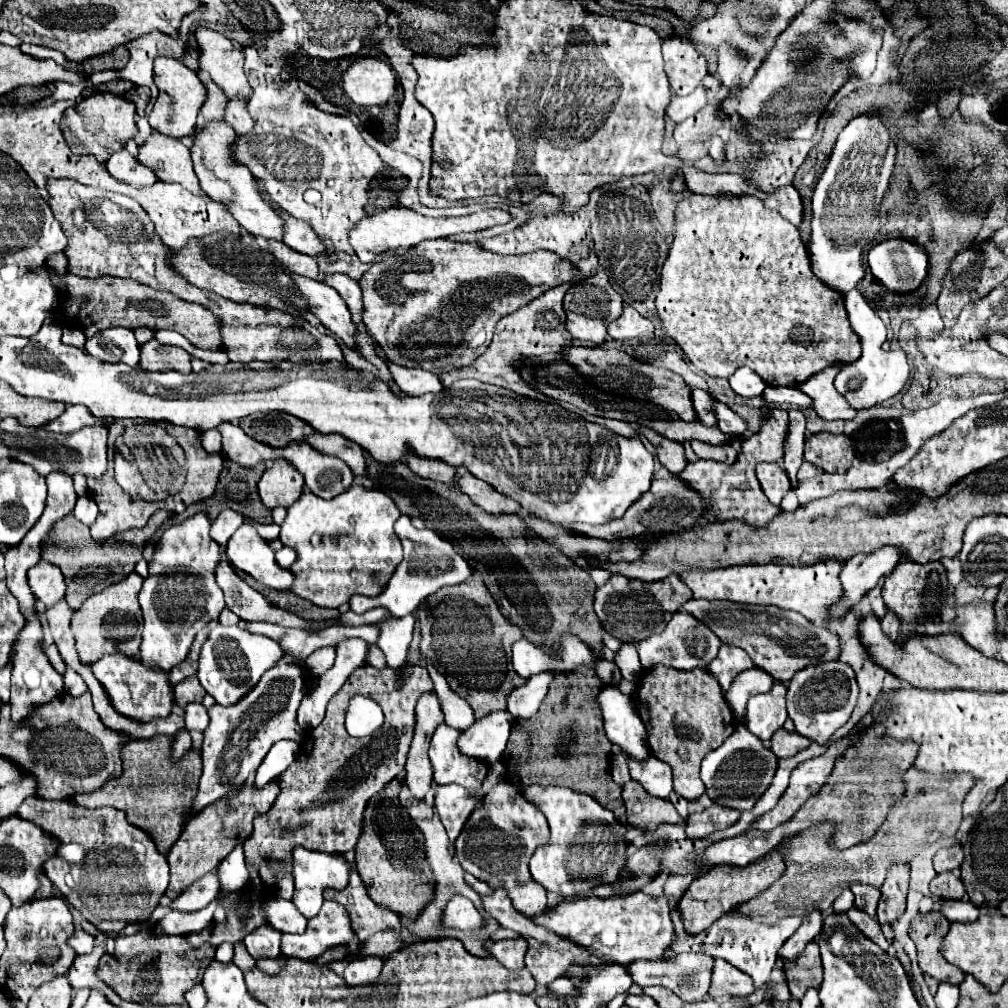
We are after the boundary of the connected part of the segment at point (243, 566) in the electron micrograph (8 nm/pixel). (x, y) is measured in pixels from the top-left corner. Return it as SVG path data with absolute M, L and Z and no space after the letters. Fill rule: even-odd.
M241 526L227 542L229 562L273 590L289 590L295 576L275 564L275 552L253 526Z

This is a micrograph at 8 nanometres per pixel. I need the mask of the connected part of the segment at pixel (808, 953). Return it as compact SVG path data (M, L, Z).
M809 942L809 950L805 950L795 962L787 962L783 970L791 996L797 1000L801 1000L809 988L819 988L823 980L823 968L817 942Z

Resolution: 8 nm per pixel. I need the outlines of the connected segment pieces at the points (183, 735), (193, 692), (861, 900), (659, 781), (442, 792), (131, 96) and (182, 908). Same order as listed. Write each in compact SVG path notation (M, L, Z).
M187 729L179 730L174 735L173 760L183 758L183 754L192 747L192 739Z
M191 676L191 678L175 684L173 692L175 692L175 702L181 710L185 710L185 706L191 702L201 702L203 696L207 694L205 688L201 686L201 682L197 680L197 676Z
M851 884L851 892L855 894L855 908L865 910L867 914L875 916L877 914L877 904L879 904L879 896L881 892L869 884Z
M651 756L649 762L641 762L641 764L637 764L631 758L627 758L627 762L629 762L631 778L637 780L641 786L645 786L649 794L659 798L667 798L671 794L673 778L671 778L671 768L667 768L665 762L657 760L655 756Z
M447 784L447 786L437 786L437 796L435 796L435 808L439 812L439 818L447 830L447 836L451 842L457 840L461 834L469 814L483 806L485 798L475 798L473 794L467 794L463 786Z
M135 86L133 90L129 90L129 92L125 94L125 98L131 100L131 102L137 106L137 114L143 116L145 106L147 106L147 102L149 102L149 88L145 88L145 86Z
M217 872L205 874L195 884L191 884L187 890L183 890L183 894L179 898L175 898L169 904L169 908L171 910L179 910L179 912L197 912L197 910L203 910L203 908L207 908L215 900L217 888L219 888Z

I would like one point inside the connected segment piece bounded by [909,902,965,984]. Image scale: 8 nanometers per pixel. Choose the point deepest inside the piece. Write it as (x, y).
(928, 930)

